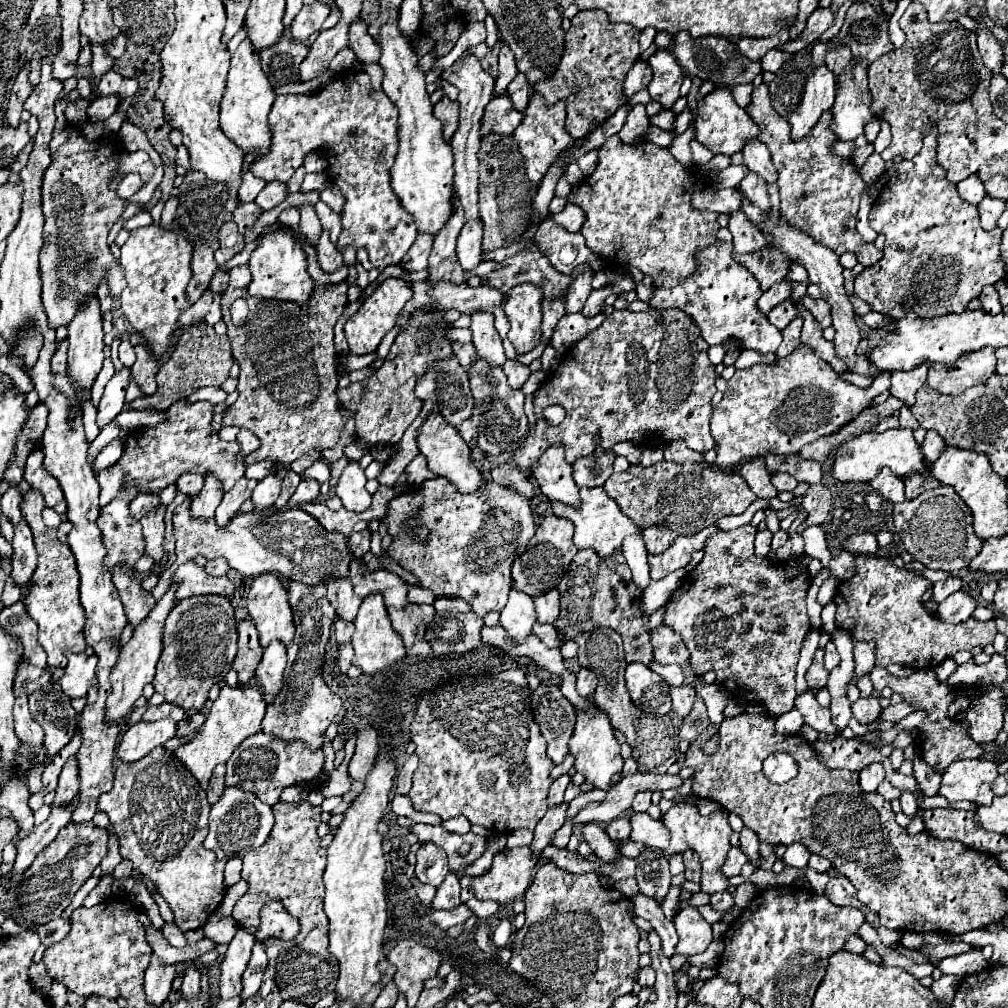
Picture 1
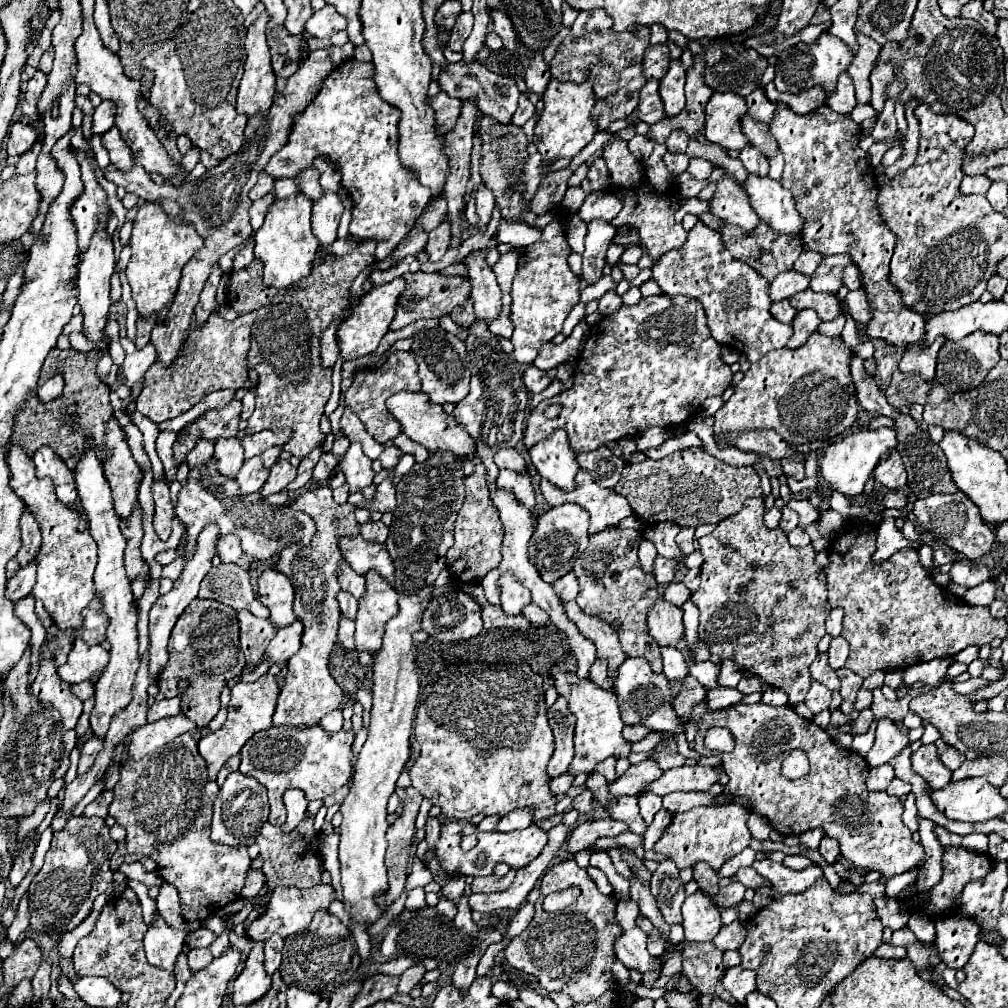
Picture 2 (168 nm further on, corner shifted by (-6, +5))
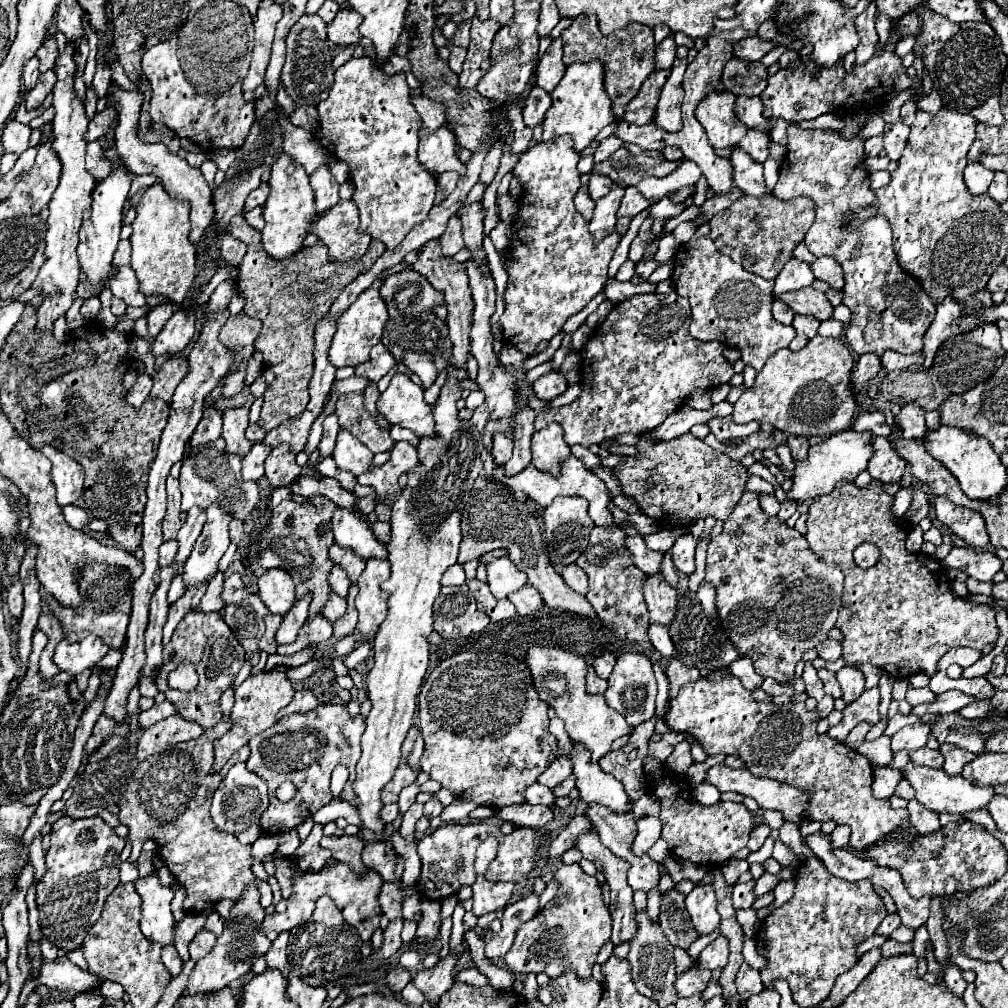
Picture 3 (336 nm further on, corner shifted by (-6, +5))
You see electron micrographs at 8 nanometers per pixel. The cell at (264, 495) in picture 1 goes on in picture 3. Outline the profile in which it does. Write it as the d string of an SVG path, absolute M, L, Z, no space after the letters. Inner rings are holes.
M280 444L266 458L266 478L272 488L290 486L300 474L302 468L294 460L296 456L290 452L288 444Z

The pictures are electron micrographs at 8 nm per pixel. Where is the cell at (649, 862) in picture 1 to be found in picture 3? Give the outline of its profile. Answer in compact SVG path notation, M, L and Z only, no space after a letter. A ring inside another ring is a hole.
M676 886L668 892L662 892L662 896L660 896L660 928L672 946L680 946L686 950L690 946L690 942L694 942L698 938L698 934L696 934L696 930L692 930L688 912L684 908L684 898L686 896L680 894Z

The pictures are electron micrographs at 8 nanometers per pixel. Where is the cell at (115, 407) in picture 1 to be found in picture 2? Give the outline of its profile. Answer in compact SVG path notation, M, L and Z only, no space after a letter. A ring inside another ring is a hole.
M120 338L122 348L126 348L126 360L122 364L122 374L126 376L126 386L134 386L144 374L146 370L156 362L156 348L152 344L144 346L144 348L136 348L136 344L132 344L128 338Z

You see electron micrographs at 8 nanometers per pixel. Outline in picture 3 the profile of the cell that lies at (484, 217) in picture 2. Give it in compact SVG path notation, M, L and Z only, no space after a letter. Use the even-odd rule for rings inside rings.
M500 138L488 150L488 154L484 158L484 168L482 168L482 174L480 174L480 184L484 184L484 188L488 188L494 182L494 176L496 176L498 164L500 164L500 156L502 156L502 146L504 146L504 138Z

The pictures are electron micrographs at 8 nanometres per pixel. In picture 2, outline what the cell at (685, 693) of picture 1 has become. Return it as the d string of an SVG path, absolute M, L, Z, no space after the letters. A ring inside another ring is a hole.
M660 646L660 654L662 654L662 662L664 662L664 674L668 680L676 680L676 682L682 682L688 674L688 664L684 662L680 650L668 646Z

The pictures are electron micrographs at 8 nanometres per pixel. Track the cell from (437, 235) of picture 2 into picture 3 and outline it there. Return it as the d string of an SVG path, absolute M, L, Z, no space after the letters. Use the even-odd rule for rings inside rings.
M452 216L448 220L448 226L444 230L444 234L438 238L440 240L440 246L442 246L442 254L444 256L454 256L458 250L464 248L464 242L462 242L462 226L460 226L460 218L458 216Z

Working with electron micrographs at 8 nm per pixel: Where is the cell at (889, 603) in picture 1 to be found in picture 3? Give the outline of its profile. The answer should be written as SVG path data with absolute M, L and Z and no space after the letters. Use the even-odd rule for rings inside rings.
M872 480L866 490L844 486L840 494L820 496L810 504L806 520L806 540L814 554L826 564L838 564L844 572L842 608L836 628L842 630L846 666L872 664L882 672L898 678L908 678L916 672L932 676L938 660L956 646L982 650L986 644L996 644L1000 630L994 620L994 610L976 606L952 594L946 570L938 560L926 554L906 550L906 528L902 520L890 512L892 496L882 490L878 480ZM862 542L870 542L880 550L880 558L872 568L860 568L852 552Z

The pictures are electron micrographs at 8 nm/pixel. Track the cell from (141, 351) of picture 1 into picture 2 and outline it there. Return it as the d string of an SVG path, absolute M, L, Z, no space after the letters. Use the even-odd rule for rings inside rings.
M312 50L310 56L300 64L300 68L288 78L286 88L282 92L276 92L276 98L274 98L268 114L264 114L264 116L256 114L256 118L248 120L246 140L244 140L242 148L236 154L228 156L214 170L208 170L198 180L184 182L182 186L172 186L172 184L160 186L160 184L154 184L150 180L150 176L146 174L146 170L140 166L134 166L130 172L120 172L114 164L108 164L108 168L104 170L106 180L114 182L116 186L122 186L126 192L134 192L144 200L158 200L162 204L162 208L172 218L182 216L188 224L192 224L196 228L196 232L204 240L204 248L200 248L182 270L178 294L174 298L174 304L172 304L166 320L160 322L158 326L154 326L154 330L152 330L150 342L156 346L160 362L170 364L178 356L178 352L184 344L184 336L192 324L192 316L194 316L196 302L200 298L200 290L204 288L204 282L208 280L212 266L228 250L240 246L252 234L250 216L248 216L252 200L248 198L248 192L258 182L258 174L268 164L268 158L272 158L272 154L276 150L280 150L280 146L284 146L284 142L288 140L288 130L292 130L292 118L296 116L296 112L304 110L304 106L308 106L308 102L318 94L324 78L332 70L334 70L334 64L330 62L328 52L326 50Z

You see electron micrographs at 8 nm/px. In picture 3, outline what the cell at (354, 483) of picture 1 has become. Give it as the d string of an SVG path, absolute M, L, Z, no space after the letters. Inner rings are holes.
M340 430L338 434L338 442L334 448L334 462L338 468L352 472L354 476L360 476L362 472L366 472L372 464L372 452L360 442L356 440L352 434L348 434L348 430Z

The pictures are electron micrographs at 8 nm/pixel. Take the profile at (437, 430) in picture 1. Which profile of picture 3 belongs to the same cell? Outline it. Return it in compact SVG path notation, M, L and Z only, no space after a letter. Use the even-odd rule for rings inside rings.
M396 374L390 380L390 386L382 392L376 406L390 424L408 428L418 438L436 434L432 406L424 402L422 386L414 384L406 374Z

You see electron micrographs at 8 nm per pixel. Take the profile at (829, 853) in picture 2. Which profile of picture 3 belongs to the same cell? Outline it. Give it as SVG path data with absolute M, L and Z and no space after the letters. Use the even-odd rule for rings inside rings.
M836 826L836 830L832 832L832 848L846 848L848 846L848 838L850 838L850 830L848 830L848 826Z

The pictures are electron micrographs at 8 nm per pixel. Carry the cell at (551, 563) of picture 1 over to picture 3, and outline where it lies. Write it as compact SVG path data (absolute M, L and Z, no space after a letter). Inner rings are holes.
M576 496L554 498L554 502L544 510L544 532L542 532L550 564L554 568L574 564L580 558L580 554L586 550L592 528L594 526L588 516L588 502L584 502L584 498L576 498Z

